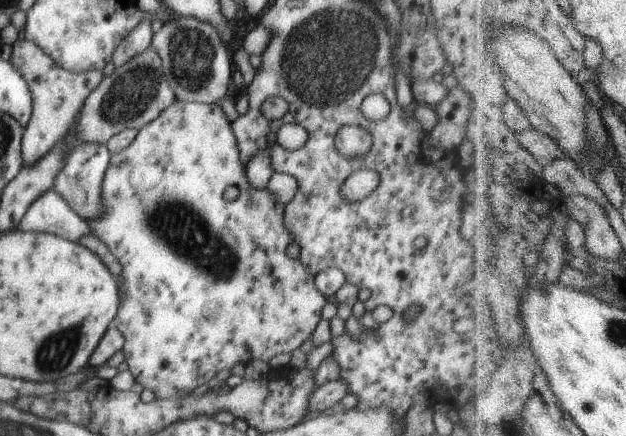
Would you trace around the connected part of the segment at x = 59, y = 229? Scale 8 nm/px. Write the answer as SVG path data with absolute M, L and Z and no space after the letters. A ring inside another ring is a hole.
M50 188L30 204L17 230L50 233L75 243L84 236L92 235L90 222L78 216L54 188Z

